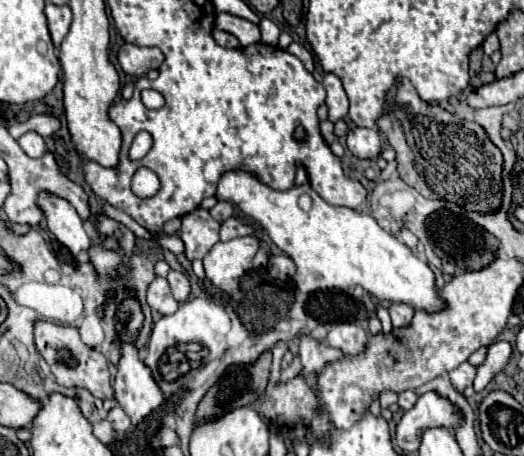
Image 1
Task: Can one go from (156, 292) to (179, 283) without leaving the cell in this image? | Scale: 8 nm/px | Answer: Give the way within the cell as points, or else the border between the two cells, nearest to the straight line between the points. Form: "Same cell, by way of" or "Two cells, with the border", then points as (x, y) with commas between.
Two cells, with the border (166, 277), (167, 281), (169, 282), (173, 297), (178, 301), (179, 304)

